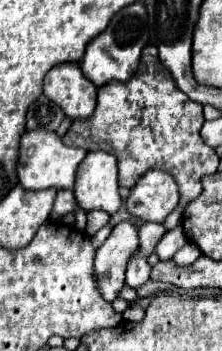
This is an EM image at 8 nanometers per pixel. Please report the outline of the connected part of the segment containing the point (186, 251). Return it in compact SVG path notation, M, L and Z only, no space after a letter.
M187 243L187 245L183 245L183 247L175 253L173 261L175 261L179 267L187 267L187 265L191 265L199 255L201 255L201 253L199 253L199 251L195 251L195 245Z

